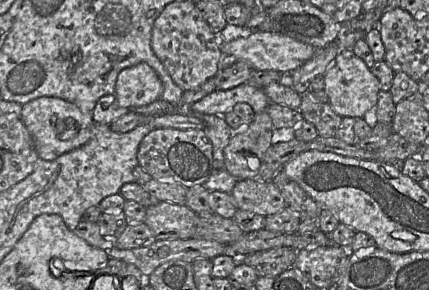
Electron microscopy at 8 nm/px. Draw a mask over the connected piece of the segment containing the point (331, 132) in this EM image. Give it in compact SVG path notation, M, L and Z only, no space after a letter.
M310 91L301 93L299 111L305 121L313 124L320 137L334 137L342 118L331 107L330 103L315 100Z

